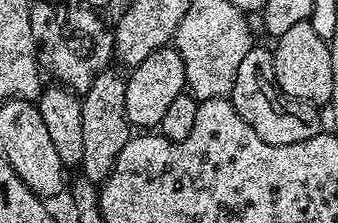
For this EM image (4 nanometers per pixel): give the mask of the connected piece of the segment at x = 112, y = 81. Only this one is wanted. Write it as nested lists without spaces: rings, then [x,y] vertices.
[[[106,72],[98,76],[95,84],[81,98],[83,112],[83,160],[80,173],[88,180],[100,184],[109,177],[119,152],[123,152],[131,137],[131,127],[125,111],[125,78]]]

